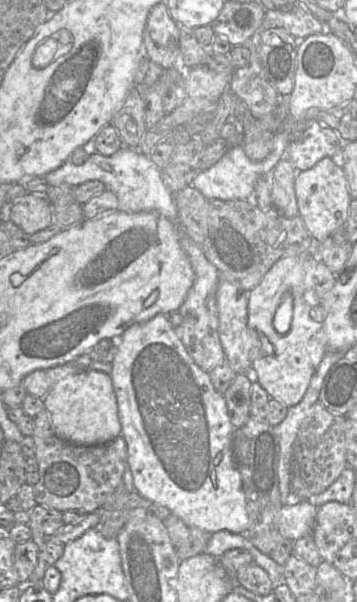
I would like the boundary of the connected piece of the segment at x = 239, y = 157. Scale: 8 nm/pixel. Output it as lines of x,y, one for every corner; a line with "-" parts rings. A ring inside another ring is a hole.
276,131
271,152
260,161
250,160
246,156
243,145
235,145
213,166
201,171
193,179
192,186
207,199
251,200
258,179
272,171
282,158
286,158
284,153
288,144
289,134
285,131

